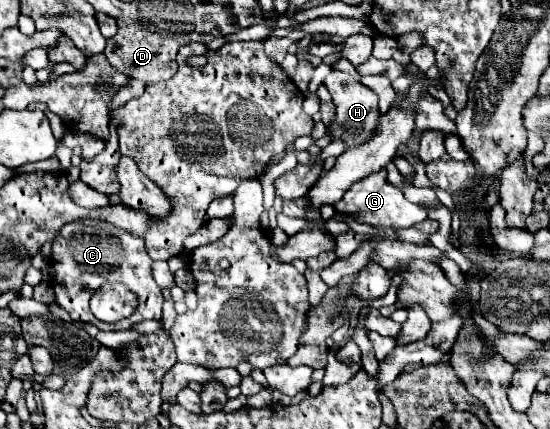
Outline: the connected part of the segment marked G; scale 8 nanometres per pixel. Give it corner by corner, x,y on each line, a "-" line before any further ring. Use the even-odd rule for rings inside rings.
376,172
376,176
366,176
364,180
352,184
352,188
344,194
342,200
338,200
334,204
336,212
342,214
352,214
358,218
358,222
368,222
372,226
378,228
394,228
394,230
402,230
402,228
412,228
416,226
418,218
414,218
414,212
420,210
418,206
414,206
412,202
408,202
402,194
400,188
392,186
386,178
386,172

